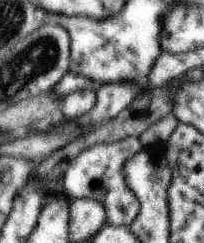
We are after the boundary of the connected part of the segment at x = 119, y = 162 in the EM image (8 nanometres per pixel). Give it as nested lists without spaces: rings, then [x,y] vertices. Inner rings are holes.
[[[124,137],[118,143],[98,143],[74,157],[73,162],[69,162],[62,173],[62,178],[58,185],[58,190],[67,198],[92,197],[102,203],[105,210],[105,224],[130,226],[130,223],[136,217],[139,209],[138,201],[134,193],[130,191],[122,167],[134,153],[141,149],[140,141],[136,137]]]

